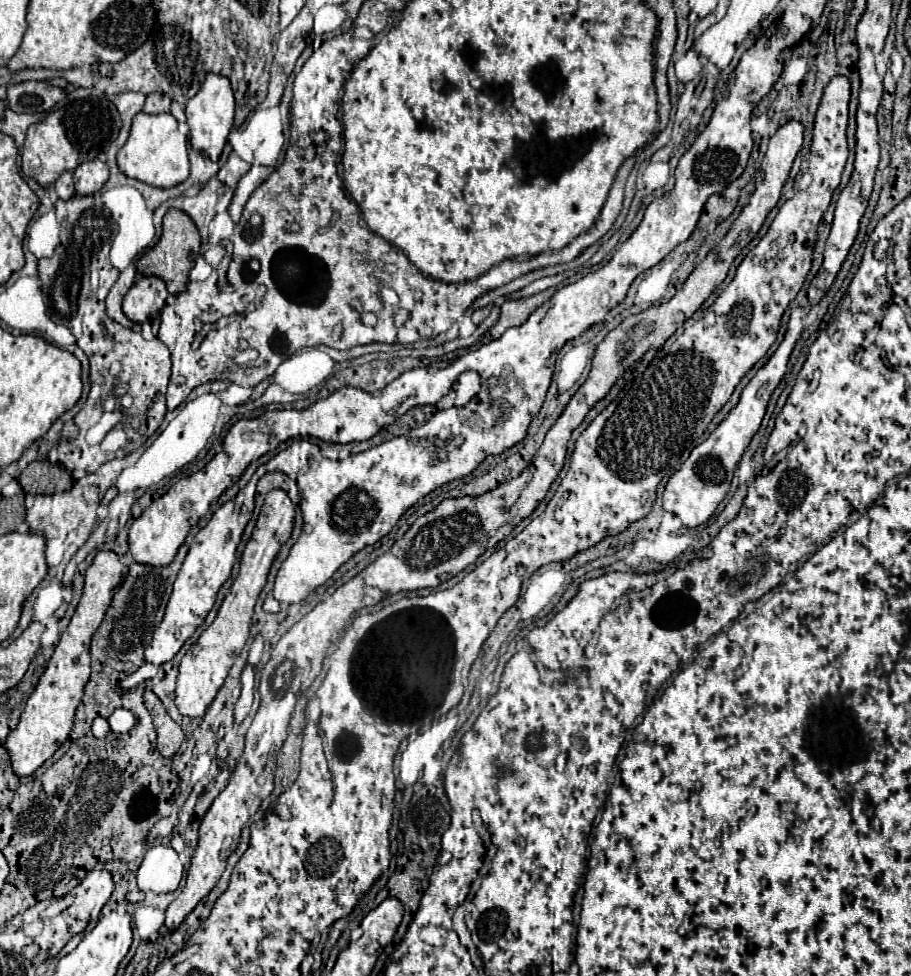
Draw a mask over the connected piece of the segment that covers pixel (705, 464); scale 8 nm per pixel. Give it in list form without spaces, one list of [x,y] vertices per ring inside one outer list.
[[[806,308],[792,310],[784,342],[770,356],[770,360],[756,372],[756,376],[748,382],[748,386],[742,390],[740,402],[730,410],[730,414],[718,424],[718,428],[706,438],[706,442],[702,442],[700,446],[696,446],[690,452],[688,460],[668,480],[668,484],[664,488],[664,510],[676,514],[684,526],[696,528],[696,526],[704,524],[716,512],[716,506],[724,500],[724,496],[728,494],[736,464],[740,462],[752,436],[758,432],[760,422],[766,414],[768,400],[770,400],[774,388],[780,384],[780,380],[786,374],[786,364],[788,364],[788,358],[790,358],[790,352],[792,352],[796,340],[800,338],[804,316],[806,316]]]

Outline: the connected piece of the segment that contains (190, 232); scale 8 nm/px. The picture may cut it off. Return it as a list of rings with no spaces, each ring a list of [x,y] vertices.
[[[170,210],[164,216],[160,242],[136,262],[136,270],[142,276],[162,278],[166,282],[168,294],[180,294],[188,286],[188,274],[190,274],[192,266],[196,264],[196,258],[200,256],[200,246],[202,246],[202,240],[200,240],[198,228],[194,226],[192,218],[180,210]]]

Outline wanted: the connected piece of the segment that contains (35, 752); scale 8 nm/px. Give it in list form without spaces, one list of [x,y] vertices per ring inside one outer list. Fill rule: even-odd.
[[[98,552],[92,566],[86,570],[86,584],[76,614],[60,636],[60,642],[52,658],[48,660],[48,666],[40,676],[36,690],[22,710],[18,726],[6,738],[10,762],[18,776],[30,776],[68,740],[76,706],[90,678],[90,640],[104,620],[104,612],[112,602],[114,590],[122,584],[124,574],[128,574],[128,566],[120,562],[120,556],[116,552]]]

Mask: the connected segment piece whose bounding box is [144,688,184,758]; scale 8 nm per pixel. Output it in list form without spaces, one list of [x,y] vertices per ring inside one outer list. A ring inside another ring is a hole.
[[[146,688],[146,692],[144,692],[144,704],[146,704],[146,708],[154,720],[156,732],[158,732],[158,752],[164,758],[172,758],[184,742],[182,728],[168,716],[164,704],[150,688]]]

